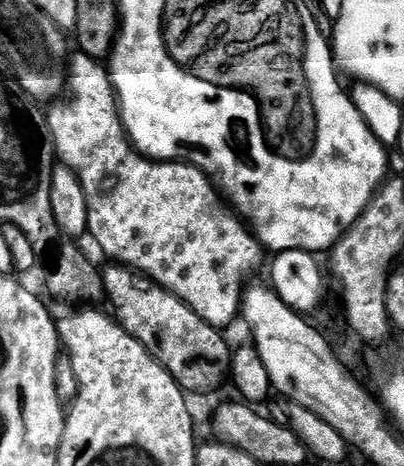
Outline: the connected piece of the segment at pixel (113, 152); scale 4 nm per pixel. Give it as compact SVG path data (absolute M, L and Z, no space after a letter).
M83 53L76 54L68 63L68 91L74 94L66 104L58 103L51 111L45 112L46 124L50 127L50 135L54 138L54 149L57 158L61 160L69 171L78 174L80 185L84 189L84 197L88 201L88 235L98 242L98 247L115 264L131 268L141 274L150 276L170 294L175 295L180 301L184 301L204 321L208 321L213 327L226 329L226 326L235 318L239 318L244 288L247 286L246 278L262 263L264 248L258 236L235 212L231 204L220 194L219 188L215 186L206 172L194 166L189 161L155 161L137 150L126 134L126 128L122 126L122 117L118 105L118 97L114 93L114 83L110 80L109 70L97 58Z

